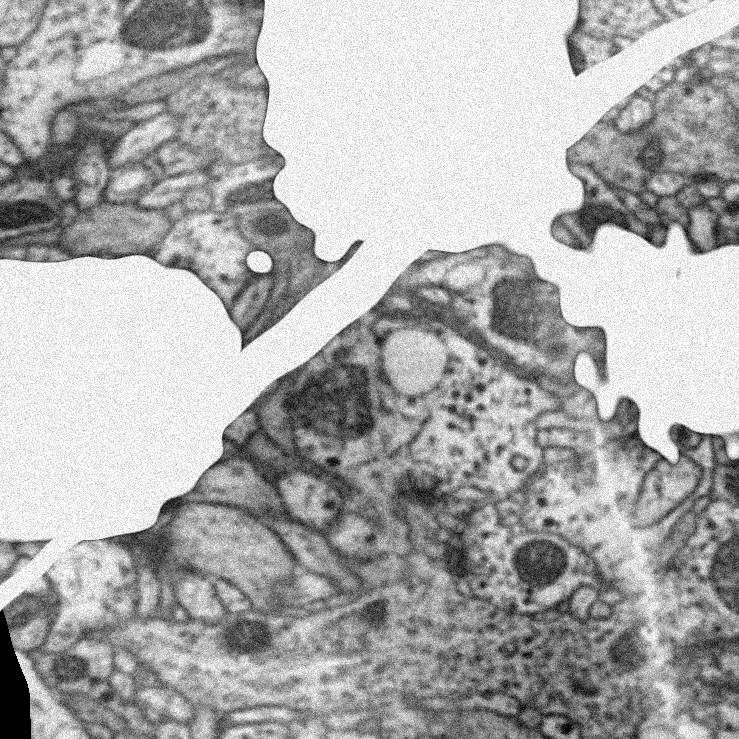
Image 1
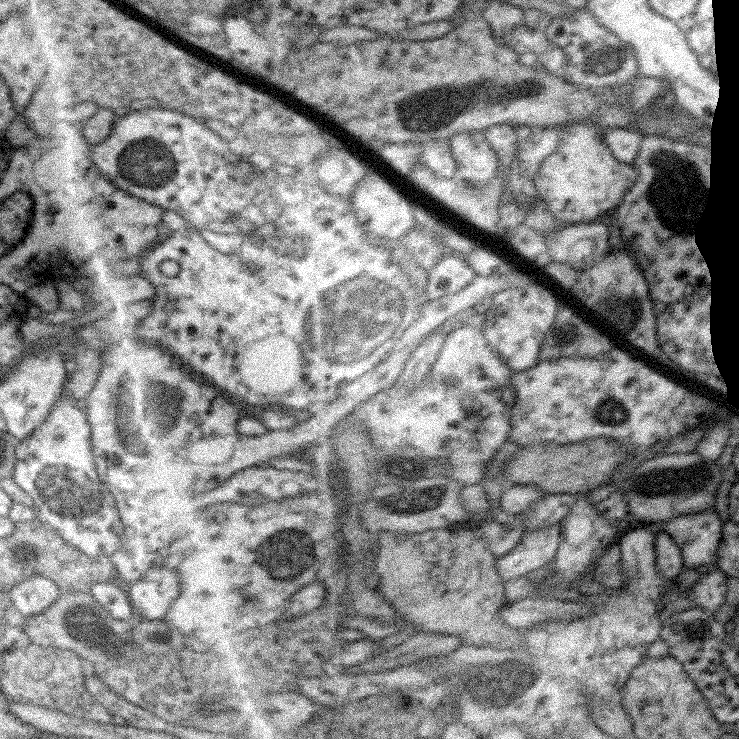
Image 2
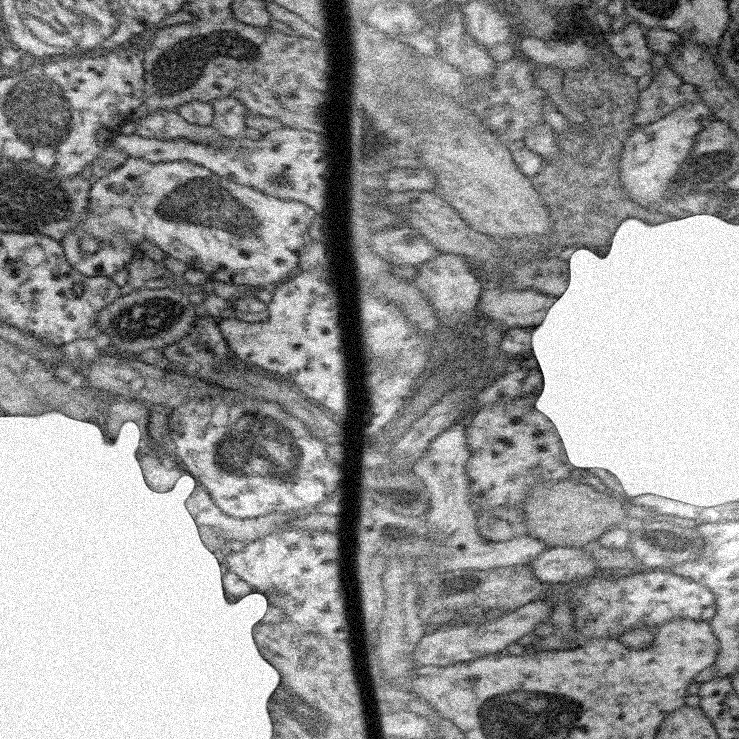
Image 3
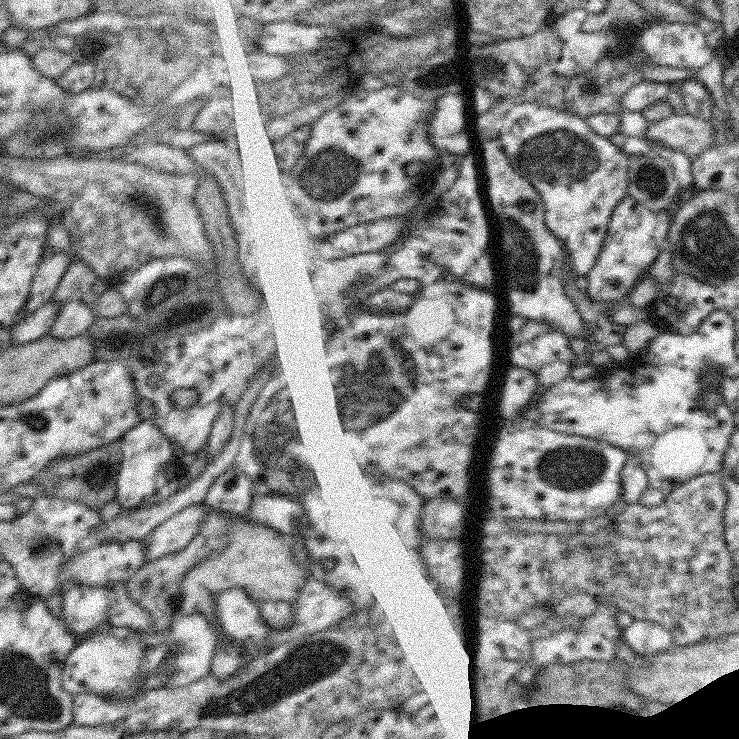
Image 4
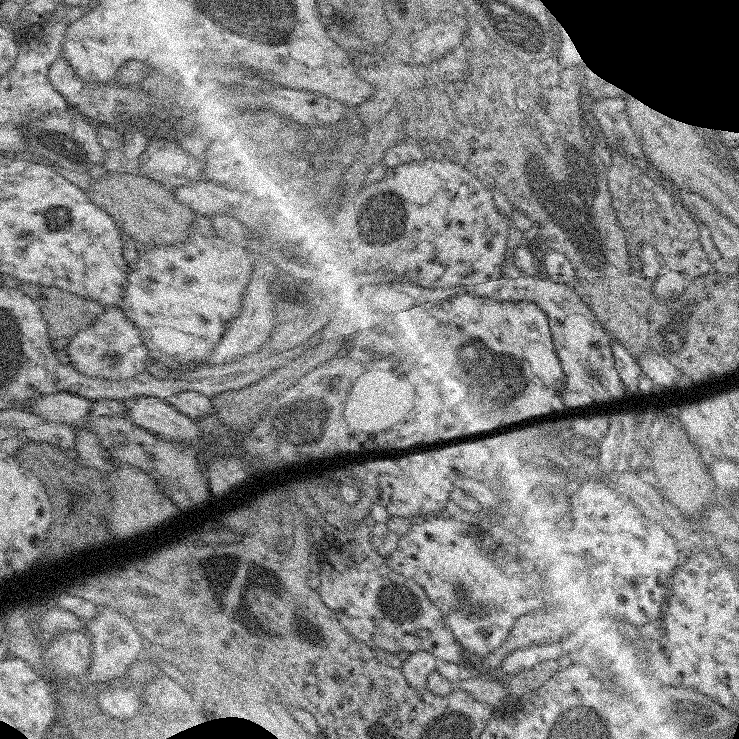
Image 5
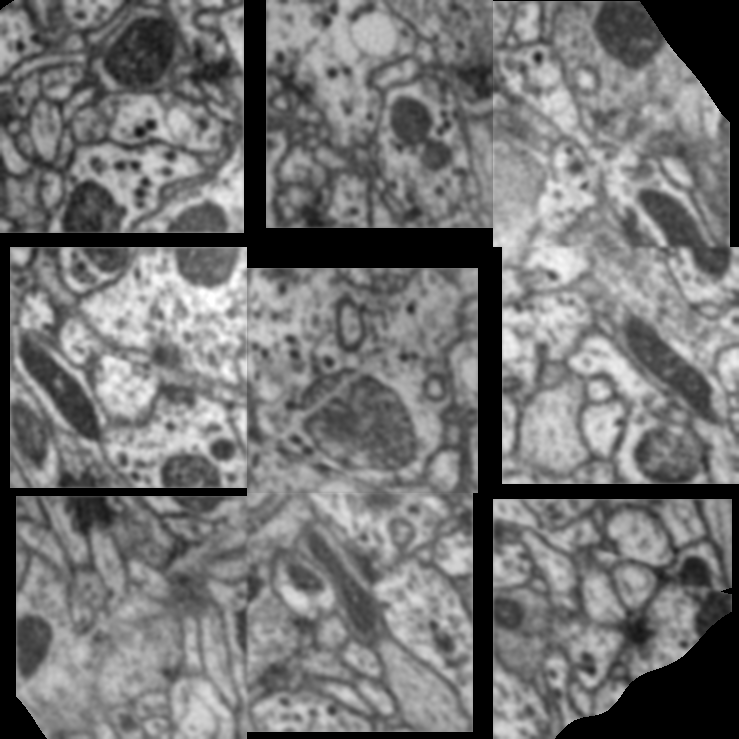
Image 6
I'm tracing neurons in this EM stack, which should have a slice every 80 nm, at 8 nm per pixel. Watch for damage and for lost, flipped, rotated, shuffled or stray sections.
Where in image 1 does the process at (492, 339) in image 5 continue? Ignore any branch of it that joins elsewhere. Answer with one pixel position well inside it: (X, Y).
(520, 282)

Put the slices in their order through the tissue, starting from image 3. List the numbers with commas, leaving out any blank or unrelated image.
3, 5, 1, 2, 4, 6

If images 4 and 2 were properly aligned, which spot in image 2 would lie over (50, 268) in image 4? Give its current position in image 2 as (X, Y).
(533, 554)

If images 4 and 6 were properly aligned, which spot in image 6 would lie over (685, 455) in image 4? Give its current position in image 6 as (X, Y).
(376, 29)

